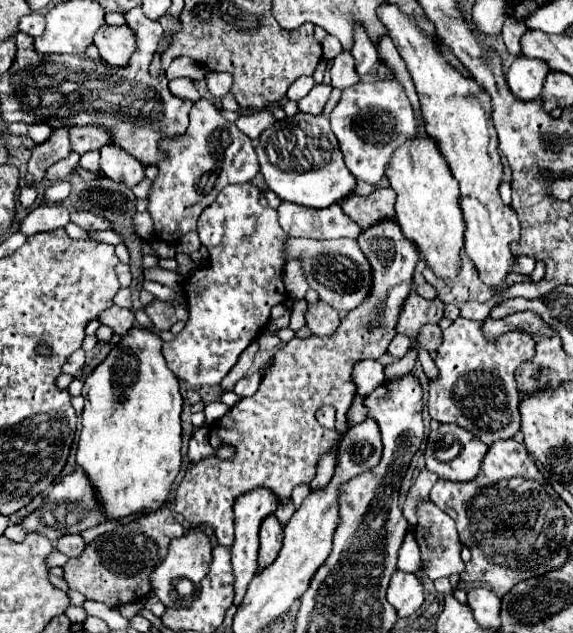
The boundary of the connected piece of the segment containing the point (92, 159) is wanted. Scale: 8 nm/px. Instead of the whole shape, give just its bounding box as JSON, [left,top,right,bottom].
[81,151,99,171]

